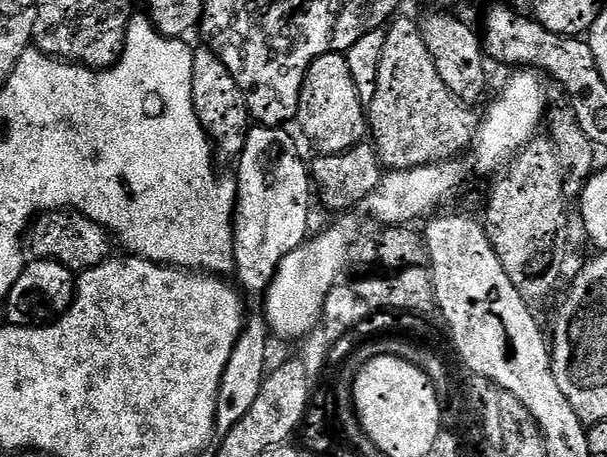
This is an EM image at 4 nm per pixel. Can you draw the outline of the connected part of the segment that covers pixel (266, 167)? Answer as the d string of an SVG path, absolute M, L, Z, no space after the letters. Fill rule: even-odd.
M255 127L247 134L247 142L242 153L237 158L239 173L239 194L235 197L233 214L233 232L235 235L235 268L237 270L237 285L244 294L266 294L271 280L277 275L281 259L303 242L308 240L307 224L311 221L311 197L313 201L313 178L309 172L308 162L303 162L299 149L293 138L283 127Z

